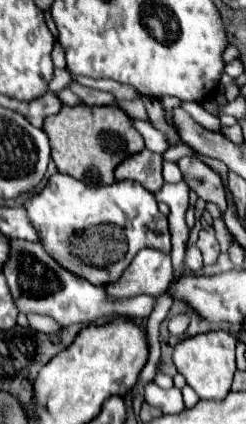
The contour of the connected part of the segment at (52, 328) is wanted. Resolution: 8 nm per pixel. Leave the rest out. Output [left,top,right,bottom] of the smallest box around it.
[28,314,62,333]

